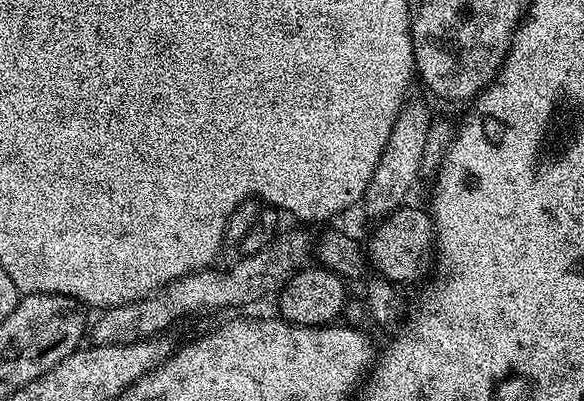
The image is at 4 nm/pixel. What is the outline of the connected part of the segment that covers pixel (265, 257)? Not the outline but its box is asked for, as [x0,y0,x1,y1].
[93,225,312,343]

